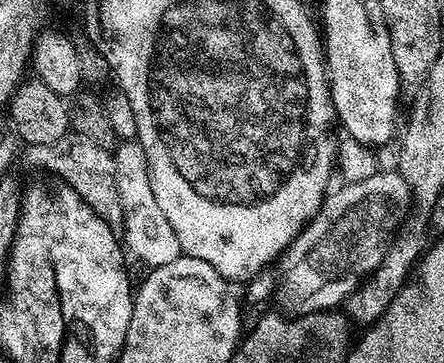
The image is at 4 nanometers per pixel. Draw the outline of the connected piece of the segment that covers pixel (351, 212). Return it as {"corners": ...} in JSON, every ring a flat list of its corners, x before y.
{"corners":[[382,169,368,180,359,180,338,185,338,190,326,193,321,209,306,224,304,230,289,243,280,255,281,270,277,274,276,301,281,301,280,309,289,316,314,314,320,310,340,307,350,292,369,275,383,260,394,238,404,227,413,206,413,190,403,180,396,169]]}

